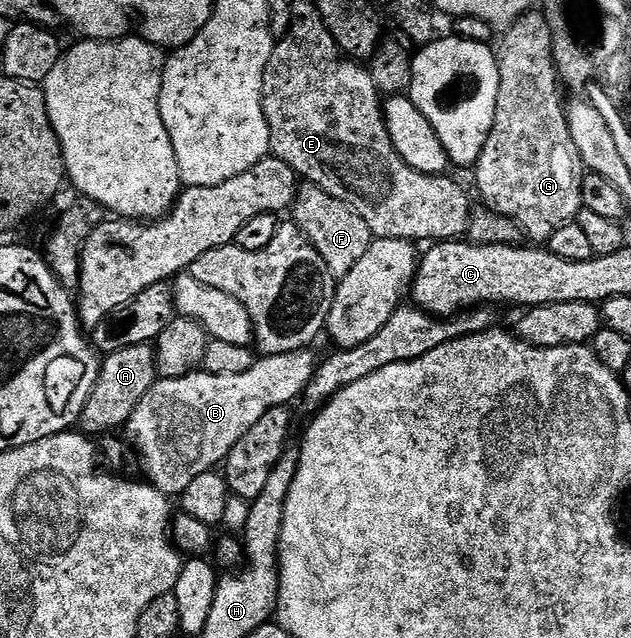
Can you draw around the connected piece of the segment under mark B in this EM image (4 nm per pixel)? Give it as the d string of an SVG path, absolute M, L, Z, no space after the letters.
M311 352L261 355L246 374L215 376L201 370L177 380L157 379L156 384L146 390L146 398L138 402L126 425L126 433L148 475L145 476L147 483L165 496L176 498L198 474L223 465L234 442L238 442L266 410L291 405L291 400L299 401L303 397L304 387L316 372L318 363Z

